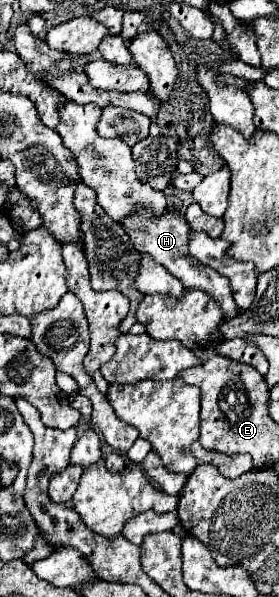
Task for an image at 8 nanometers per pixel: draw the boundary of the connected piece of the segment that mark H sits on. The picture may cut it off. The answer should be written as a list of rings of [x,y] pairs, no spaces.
[[[139,208],[137,214],[133,214],[131,218],[127,218],[123,222],[123,228],[129,234],[135,250],[139,250],[143,254],[149,254],[155,262],[163,264],[173,276],[177,276],[181,280],[185,290],[193,290],[193,288],[203,290],[209,298],[219,302],[225,320],[231,320],[235,316],[235,300],[231,296],[231,286],[229,286],[227,278],[221,276],[221,274],[215,274],[215,270],[195,262],[195,258],[189,256],[189,252],[187,252],[187,236],[189,236],[191,228],[189,228],[189,224],[183,220],[183,216],[179,212],[175,212],[175,214],[163,212],[161,218],[153,218],[151,214],[145,214],[143,208]]]

